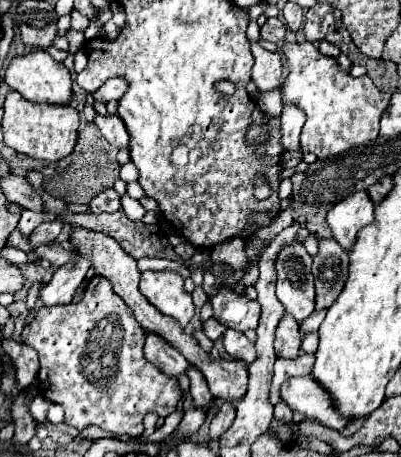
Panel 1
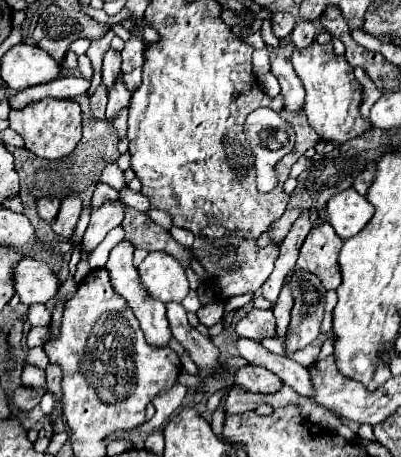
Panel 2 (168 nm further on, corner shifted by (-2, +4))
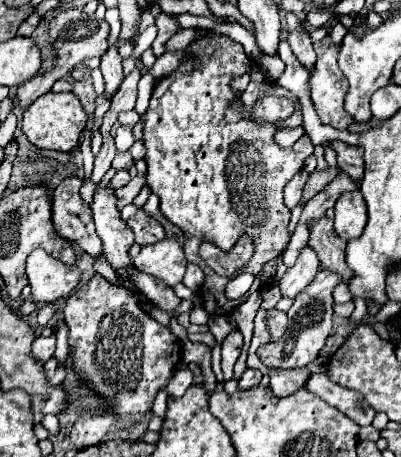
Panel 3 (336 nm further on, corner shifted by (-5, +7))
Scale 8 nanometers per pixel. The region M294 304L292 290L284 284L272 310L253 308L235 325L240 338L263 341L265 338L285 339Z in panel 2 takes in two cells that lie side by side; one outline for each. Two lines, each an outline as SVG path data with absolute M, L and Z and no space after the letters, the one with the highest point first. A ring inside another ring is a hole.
M284 284L278 298L272 307L273 314L276 319L276 332L277 338L280 340L285 339L286 331L290 323L291 310L294 304L292 290L288 284Z
M253 308L235 325L240 338L263 341L265 338L277 338L276 319L273 310Z

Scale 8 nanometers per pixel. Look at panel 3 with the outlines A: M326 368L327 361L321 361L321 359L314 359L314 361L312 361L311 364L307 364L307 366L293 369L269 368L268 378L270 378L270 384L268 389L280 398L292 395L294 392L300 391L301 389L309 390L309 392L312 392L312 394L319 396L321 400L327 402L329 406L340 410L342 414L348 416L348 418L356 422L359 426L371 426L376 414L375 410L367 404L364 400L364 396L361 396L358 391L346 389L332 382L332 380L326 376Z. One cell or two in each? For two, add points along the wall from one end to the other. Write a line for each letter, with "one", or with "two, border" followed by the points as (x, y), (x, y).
A: two, border (324, 373), (314, 372), (303, 383), (304, 388)

